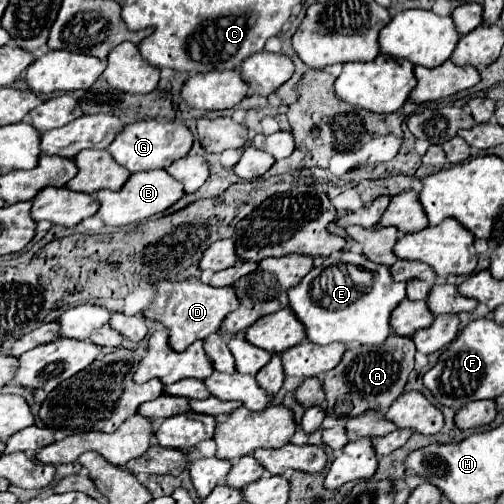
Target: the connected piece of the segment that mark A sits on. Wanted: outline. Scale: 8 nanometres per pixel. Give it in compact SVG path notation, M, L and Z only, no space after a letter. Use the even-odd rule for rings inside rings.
M390 334L386 344L382 346L348 348L340 364L334 370L326 372L326 376L322 376L322 388L326 394L326 414L336 414L336 402L342 396L350 398L350 410L346 412L346 416L360 416L368 410L386 412L390 404L402 394L406 378L414 370L414 354L414 342L396 334Z

